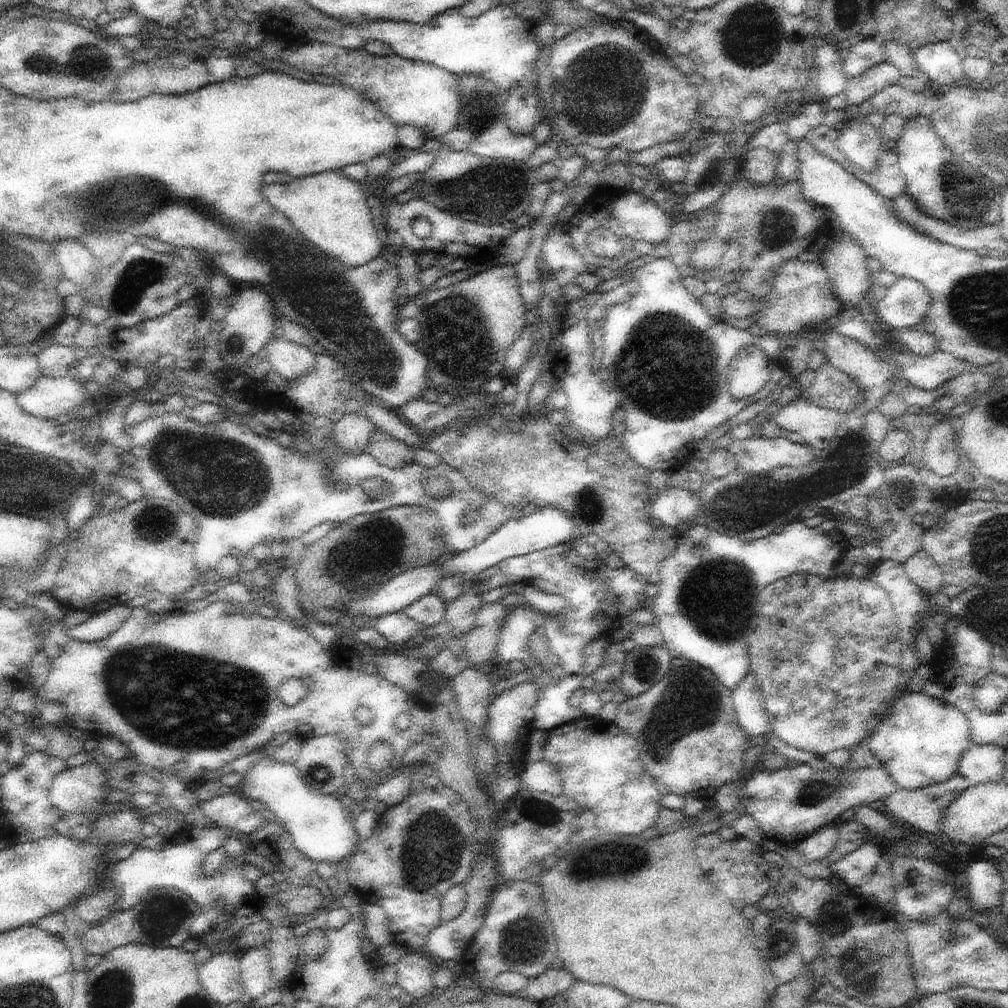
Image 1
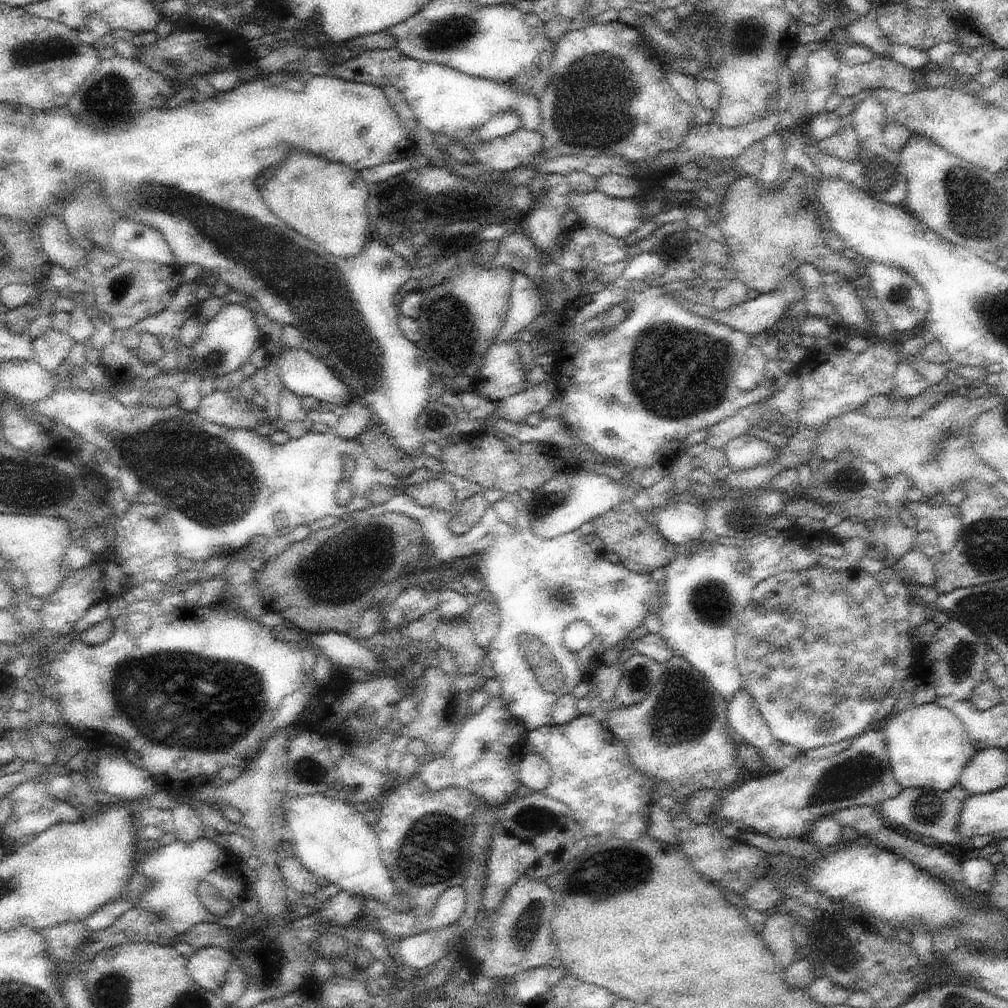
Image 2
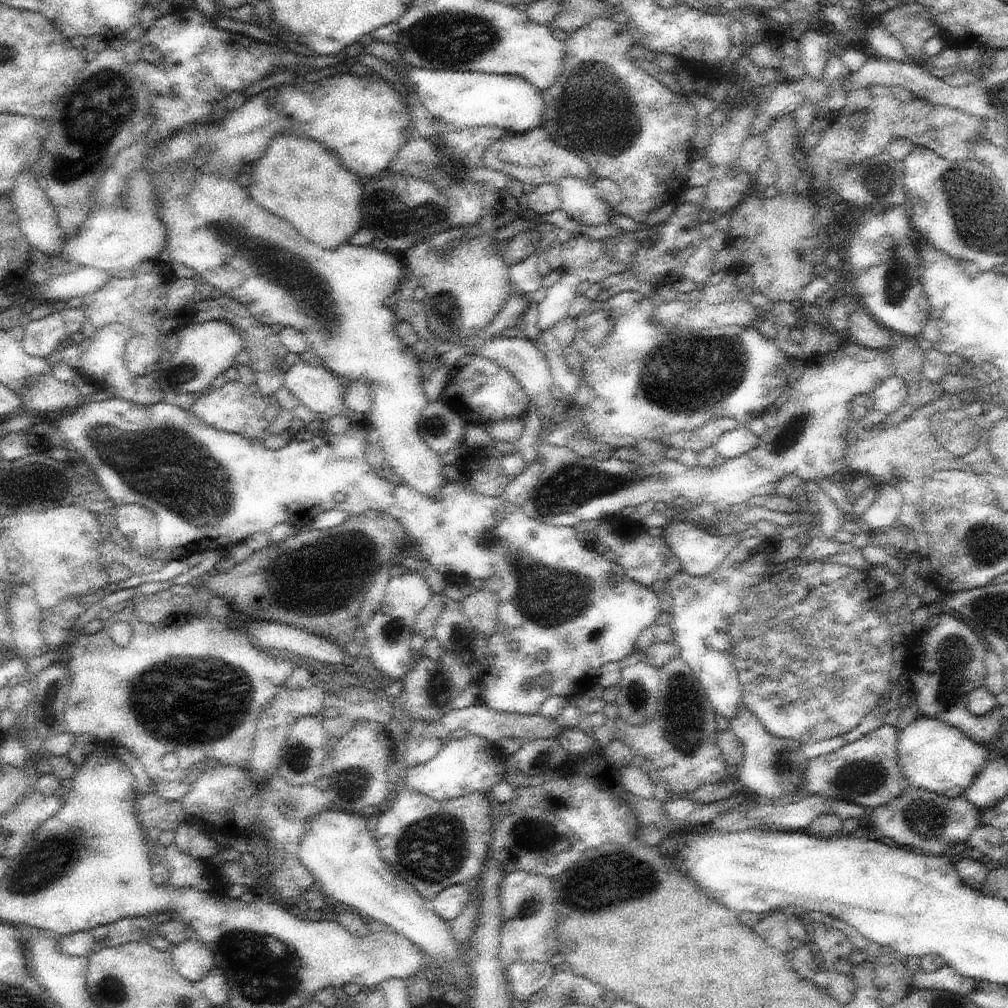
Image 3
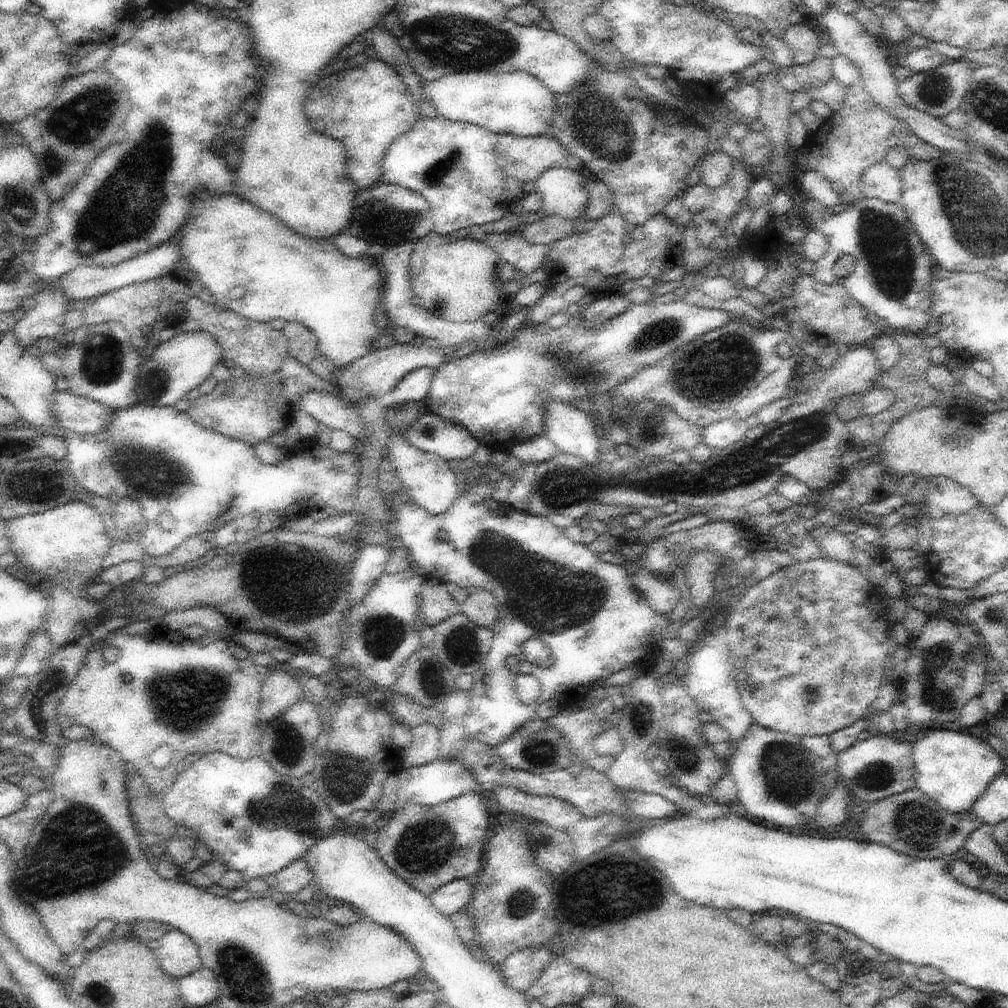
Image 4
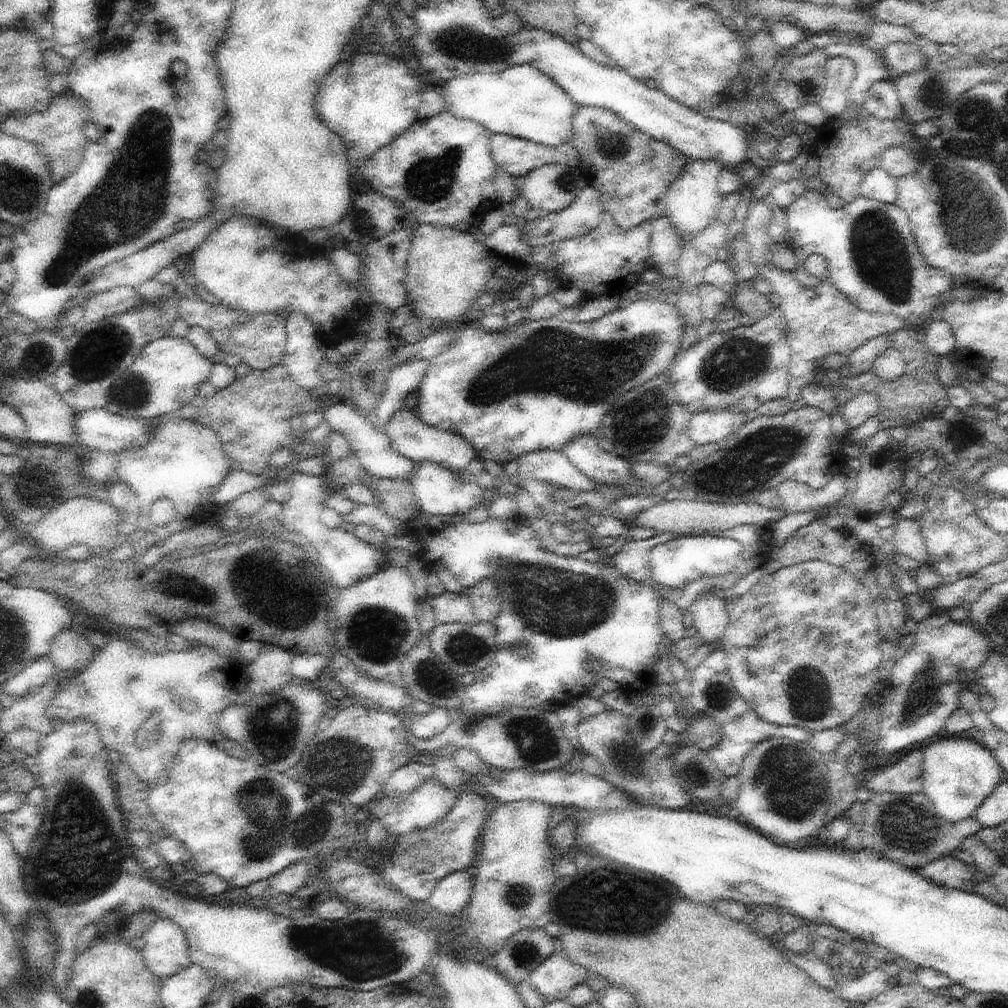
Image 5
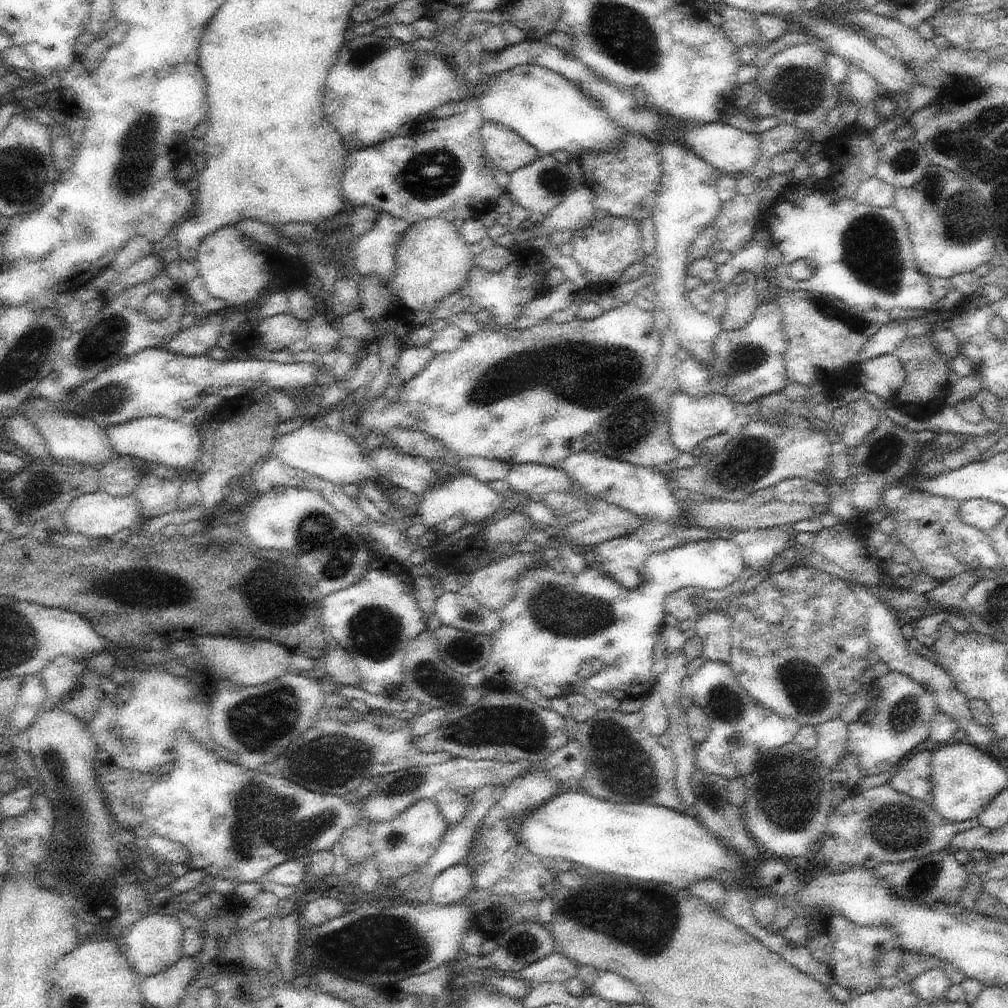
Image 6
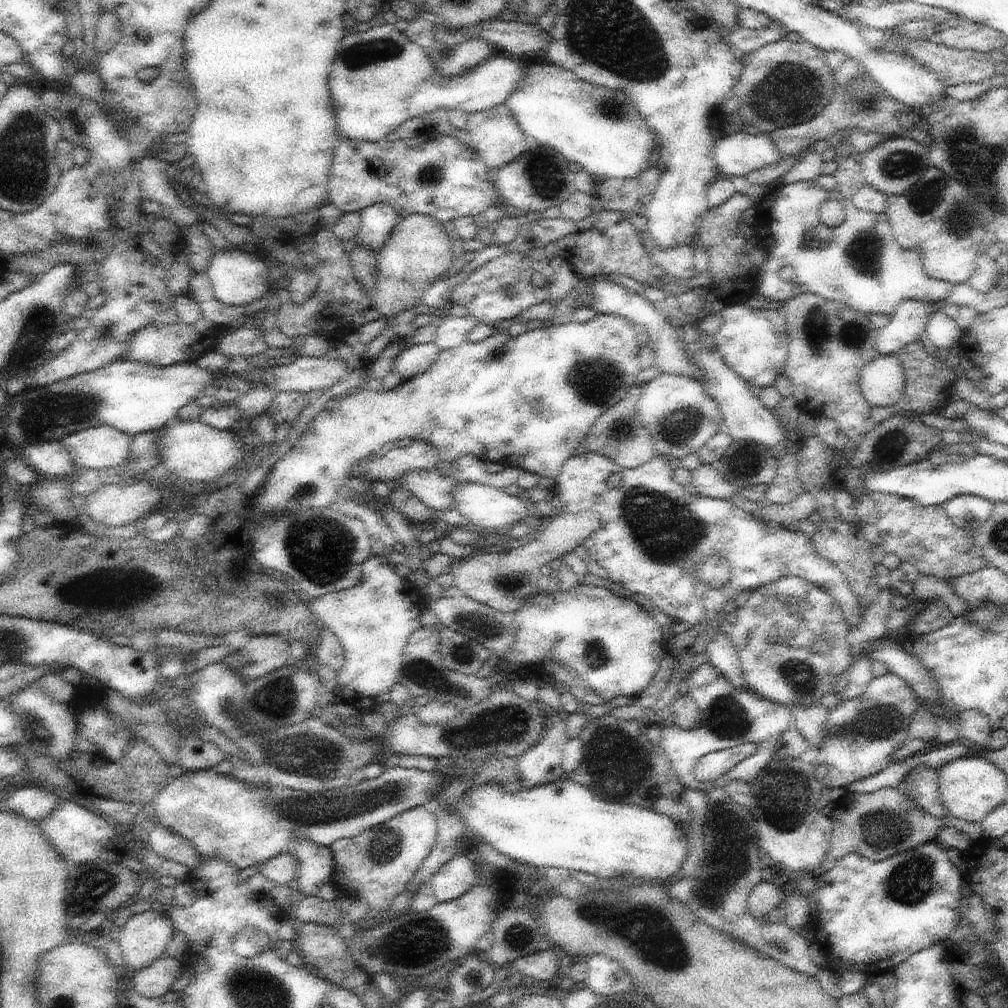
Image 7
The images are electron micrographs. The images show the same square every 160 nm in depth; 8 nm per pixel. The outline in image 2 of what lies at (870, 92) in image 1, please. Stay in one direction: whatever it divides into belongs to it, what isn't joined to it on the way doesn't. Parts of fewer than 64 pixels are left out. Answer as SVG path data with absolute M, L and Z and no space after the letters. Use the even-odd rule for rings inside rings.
M877 56L872 62L862 63L855 67L850 67L841 60L836 79L836 94L843 98L855 97L861 90L881 89L882 87L897 90L902 94L912 92L915 88L913 70L901 65L898 61L891 61L881 56Z

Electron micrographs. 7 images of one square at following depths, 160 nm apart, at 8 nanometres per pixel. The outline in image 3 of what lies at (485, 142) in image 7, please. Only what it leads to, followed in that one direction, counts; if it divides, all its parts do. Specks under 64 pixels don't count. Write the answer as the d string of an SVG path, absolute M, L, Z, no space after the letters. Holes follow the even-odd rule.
M542 126L520 134L507 132L484 153L483 164L489 169L509 174L523 184L533 183L534 186L540 186L542 183L558 183L564 177L587 180L593 172L588 162L577 153L554 142Z

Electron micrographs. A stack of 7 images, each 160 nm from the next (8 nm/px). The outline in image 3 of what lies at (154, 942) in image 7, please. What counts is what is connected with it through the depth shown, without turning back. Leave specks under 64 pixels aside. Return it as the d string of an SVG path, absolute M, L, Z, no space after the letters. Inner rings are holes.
M200 940L181 942L170 952L176 970L194 984L202 982L218 967L214 953Z

